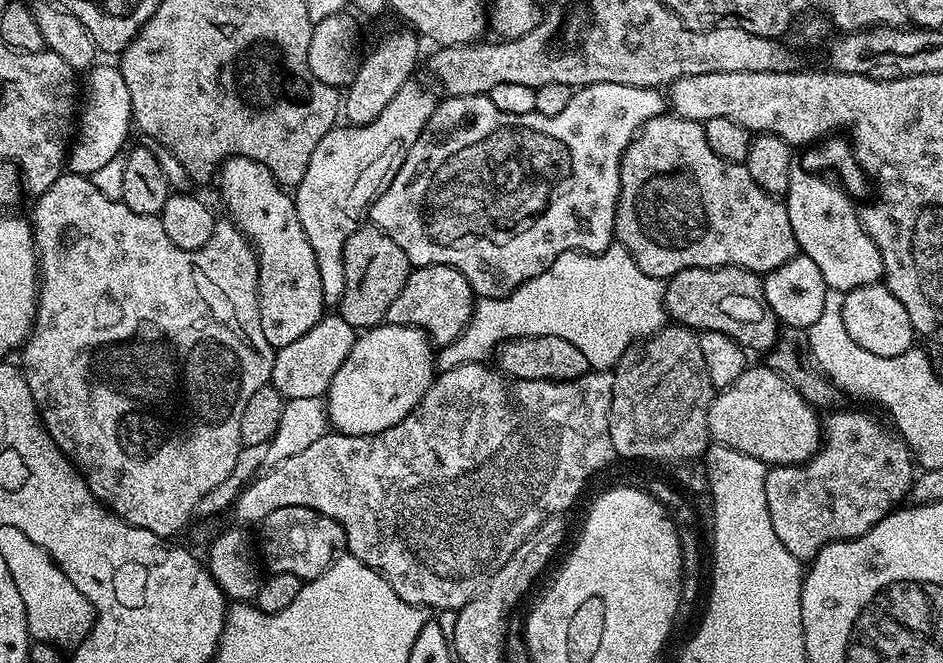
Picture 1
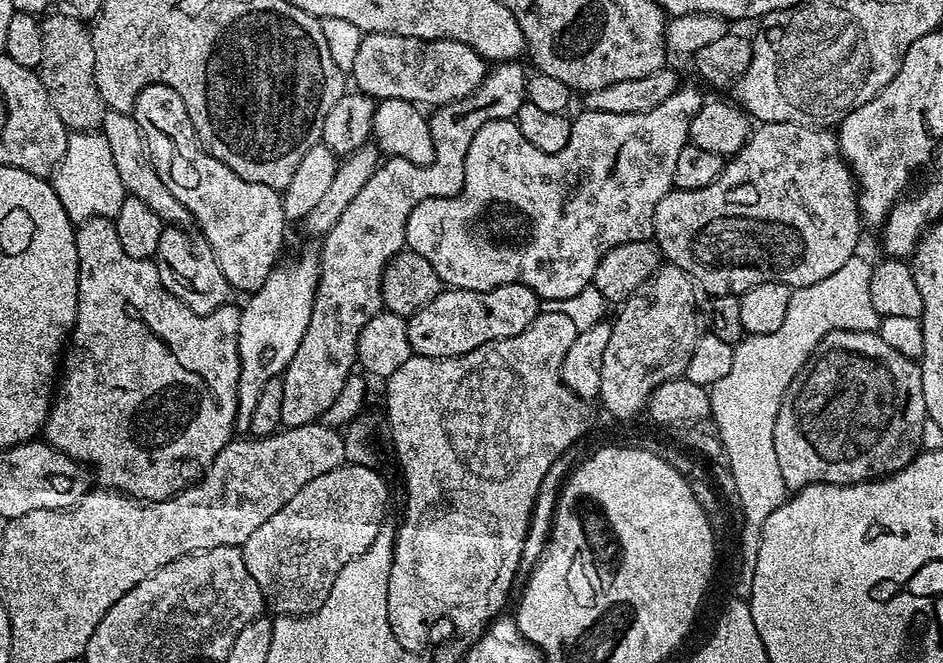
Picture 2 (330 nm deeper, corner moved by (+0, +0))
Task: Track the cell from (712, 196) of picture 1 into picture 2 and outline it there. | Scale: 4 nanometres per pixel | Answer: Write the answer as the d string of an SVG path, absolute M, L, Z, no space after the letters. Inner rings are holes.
M774 122L773 124L760 124L753 131L751 138L742 146L742 150L731 157L724 165L724 173L710 186L702 186L702 190L682 190L676 188L667 192L658 202L658 210L654 210L654 230L652 235L660 248L661 257L667 263L678 266L683 272L691 274L697 282L707 290L709 297L738 296L754 286L762 286L762 282L782 282L788 284L793 290L814 286L814 282L822 282L822 278L830 278L834 270L839 270L845 262L857 255L860 244L860 201L856 181L852 169L840 155L839 139L831 131L823 128L807 128L794 122Z

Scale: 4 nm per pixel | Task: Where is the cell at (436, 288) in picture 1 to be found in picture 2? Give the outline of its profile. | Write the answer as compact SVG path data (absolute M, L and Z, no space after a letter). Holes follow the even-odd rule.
M503 284L485 292L448 288L440 291L434 302L426 302L426 306L407 317L410 346L418 356L439 360L461 356L470 350L478 350L478 346L486 342L522 334L541 311L540 297L521 284Z

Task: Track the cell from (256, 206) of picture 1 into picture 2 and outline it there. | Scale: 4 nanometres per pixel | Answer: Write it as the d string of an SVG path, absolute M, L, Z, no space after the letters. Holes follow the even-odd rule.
M161 84L146 86L138 94L134 115L138 126L143 130L144 136L148 140L148 153L152 159L154 170L158 170L158 178L162 178L166 190L170 190L170 194L174 194L174 198L178 198L178 202L182 202L182 206L186 206L188 215L194 221L194 224L196 220L197 225L195 224L195 227L198 229L200 235L206 238L206 242L214 250L214 254L218 258L218 266L222 266L222 274L226 274L226 282L228 283L229 289L236 291L237 288L238 291L244 292L243 294L257 292L266 282L266 278L270 278L273 268L277 267L279 260L276 259L279 258L280 247L284 244L284 227L286 227L286 221L284 218L284 201L281 193L270 186L262 186L258 182L246 182L246 178L238 178L238 174L234 174L234 170L230 170L230 166L226 166L221 160L211 156L209 152L201 146L200 139L196 137L196 131L190 122L190 114L186 110L186 102L182 102L178 90L170 90L170 86L162 86Z

